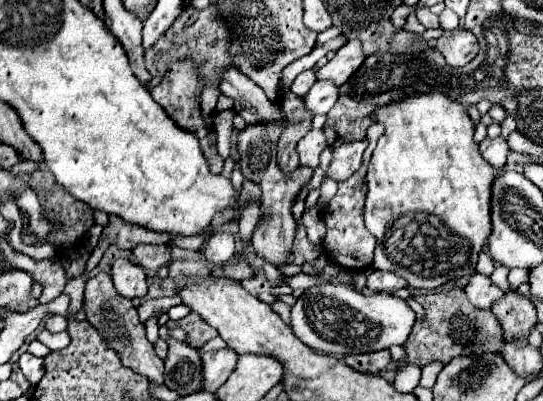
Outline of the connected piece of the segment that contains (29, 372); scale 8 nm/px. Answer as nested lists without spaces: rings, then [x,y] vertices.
[[[22,354],[20,360],[18,360],[18,366],[20,366],[20,372],[26,376],[26,380],[30,384],[38,384],[42,374],[44,374],[44,360],[42,358],[36,358],[32,354]]]

